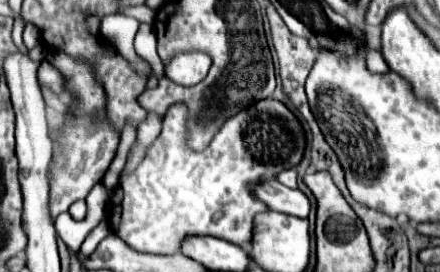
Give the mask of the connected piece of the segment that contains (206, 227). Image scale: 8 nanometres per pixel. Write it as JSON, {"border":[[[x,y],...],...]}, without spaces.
{"border":[[[273,97],[261,99],[255,105],[241,109],[237,115],[229,117],[215,133],[211,145],[201,153],[187,147],[187,117],[189,109],[185,103],[171,105],[165,115],[161,135],[147,147],[143,161],[131,173],[121,175],[119,185],[115,187],[113,195],[121,195],[121,219],[115,227],[115,233],[139,253],[179,253],[183,241],[191,235],[221,237],[239,247],[249,247],[253,239],[255,217],[269,211],[269,207],[255,195],[255,187],[263,181],[263,177],[277,177],[281,171],[299,165],[307,147],[305,129],[299,119],[287,109],[287,105]]]}

